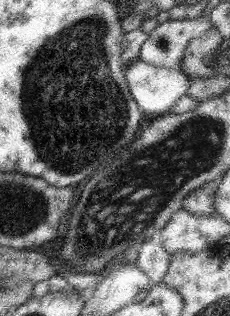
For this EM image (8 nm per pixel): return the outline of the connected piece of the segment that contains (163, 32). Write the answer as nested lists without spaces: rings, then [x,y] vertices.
[[[209,16],[166,20],[147,33],[139,48],[138,59],[157,67],[182,71],[181,58],[187,42],[209,28],[213,28]]]

